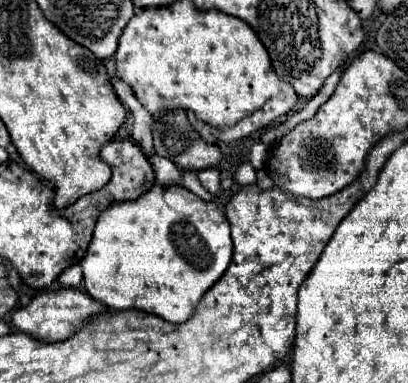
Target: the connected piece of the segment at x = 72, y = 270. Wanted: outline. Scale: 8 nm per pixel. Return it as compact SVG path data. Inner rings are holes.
M79 264L72 265L70 268L62 272L58 278L58 281L62 286L73 288L79 287L82 280L82 268Z

